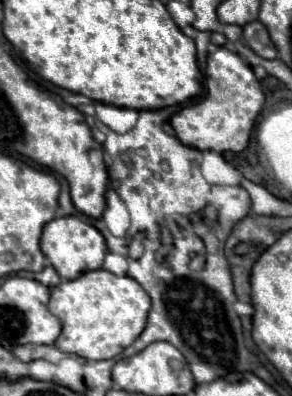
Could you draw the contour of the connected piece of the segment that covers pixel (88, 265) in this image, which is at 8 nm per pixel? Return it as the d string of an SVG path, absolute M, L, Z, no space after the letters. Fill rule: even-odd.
M63 216L63 218L55 218L49 224L45 224L43 236L41 236L41 250L51 260L53 268L57 270L61 278L75 280L83 276L85 272L99 270L103 266L107 244L101 232L93 224L81 220L79 216Z

